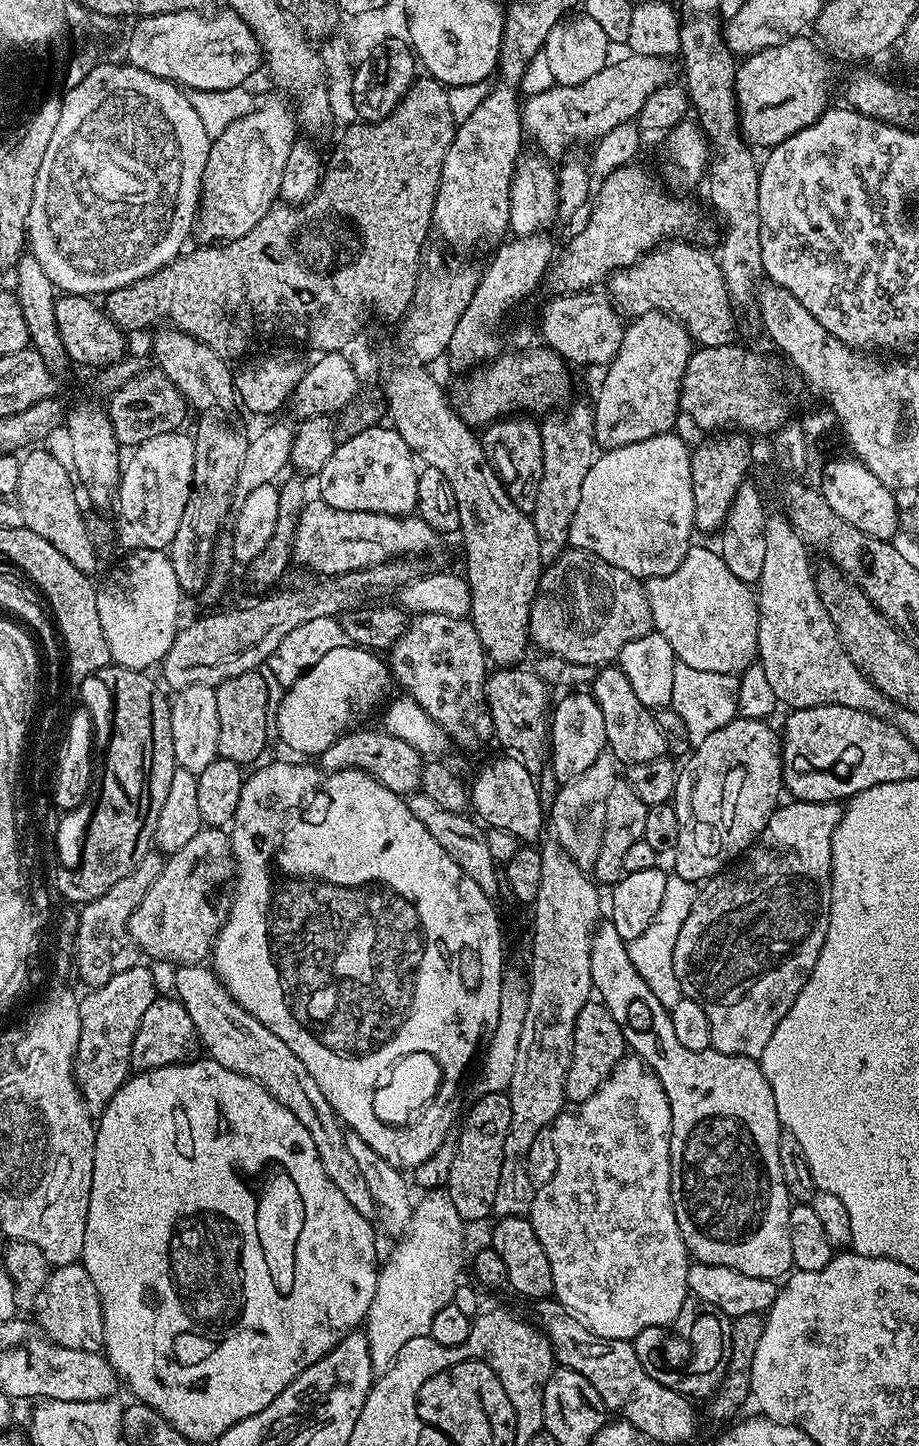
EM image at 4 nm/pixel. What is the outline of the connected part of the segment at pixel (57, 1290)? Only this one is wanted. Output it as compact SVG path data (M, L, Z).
M83 1263L64 1264L55 1267L48 1276L46 1286L40 1291L40 1309L34 1317L41 1332L58 1346L70 1346L70 1350L100 1352L104 1347L104 1319L102 1302L94 1282L90 1282Z

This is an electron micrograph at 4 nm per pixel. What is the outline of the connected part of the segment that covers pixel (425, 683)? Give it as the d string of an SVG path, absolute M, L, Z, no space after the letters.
M430 612L413 615L393 642L386 664L391 679L393 676L455 743L457 740L464 748L480 748L493 739L486 691L490 664L471 619Z

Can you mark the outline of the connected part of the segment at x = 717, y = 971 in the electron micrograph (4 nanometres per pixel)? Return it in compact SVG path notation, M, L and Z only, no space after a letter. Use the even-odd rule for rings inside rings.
M793 799L792 804L787 802L781 803L775 810L774 814L770 814L770 822L766 822L766 826L762 830L762 834L756 839L755 844L739 857L731 866L719 872L717 876L713 876L710 880L703 881L702 887L697 891L694 898L694 906L690 909L690 914L686 918L686 923L682 925L682 931L678 933L678 942L674 945L674 974L680 980L680 991L683 999L698 1002L698 1006L702 1006L702 1010L706 1010L706 1019L710 1022L710 1042L711 1049L714 1052L722 1054L730 1054L731 1056L745 1056L754 1061L759 1061L762 1050L766 1050L766 1042L770 1042L774 1030L778 1030L778 1022L782 1022L782 1018L786 1018L786 1014L790 1010L790 1006L794 1006L794 998L798 998L798 994L802 990L802 986L810 978L810 974L814 970L814 966L818 962L818 954L822 950L822 942L826 942L826 930L828 929L828 919L830 918L830 890L832 889L832 835L836 829L836 823L839 822L842 815L842 808L839 803L829 802L827 804L815 804L809 800Z

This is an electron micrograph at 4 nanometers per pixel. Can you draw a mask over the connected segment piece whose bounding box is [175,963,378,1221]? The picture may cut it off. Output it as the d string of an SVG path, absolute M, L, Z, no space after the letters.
M203 963L185 964L177 967L176 992L180 1003L186 1006L186 1014L190 1014L190 1022L194 1022L199 1043L206 1051L207 1059L218 1062L218 1066L226 1066L226 1070L234 1070L234 1074L242 1074L254 1082L258 1082L272 1095L302 1126L306 1126L310 1138L314 1138L314 1150L318 1150L318 1158L322 1158L322 1170L326 1170L326 1178L338 1186L341 1194L350 1201L350 1206L362 1214L362 1218L375 1221L378 1213L374 1198L370 1198L370 1189L366 1187L366 1178L361 1174L350 1149L346 1146L346 1128L339 1116L336 1115L334 1106L326 1102L326 1094L318 1087L318 1082L310 1078L310 1070L302 1066L274 1034L274 1030L266 1030L254 1014L250 1014L228 993L220 977L211 967Z

